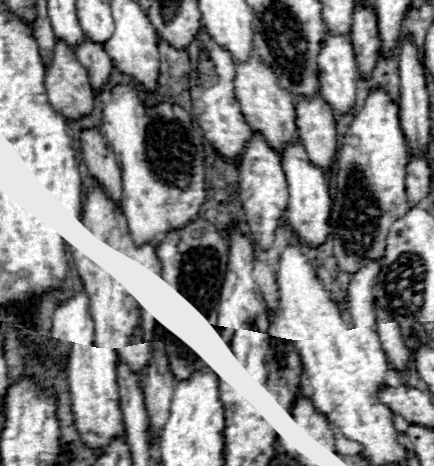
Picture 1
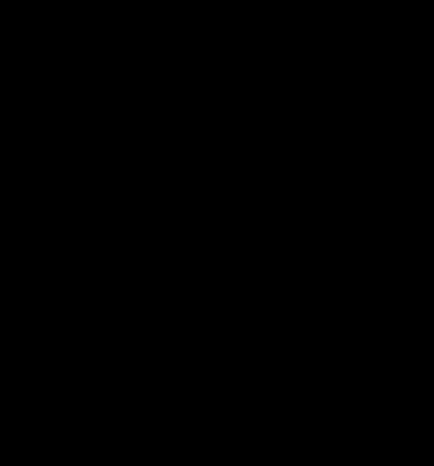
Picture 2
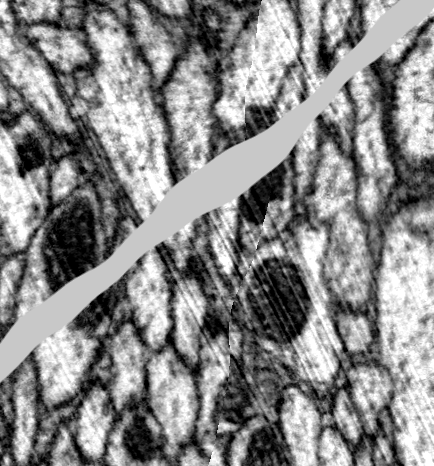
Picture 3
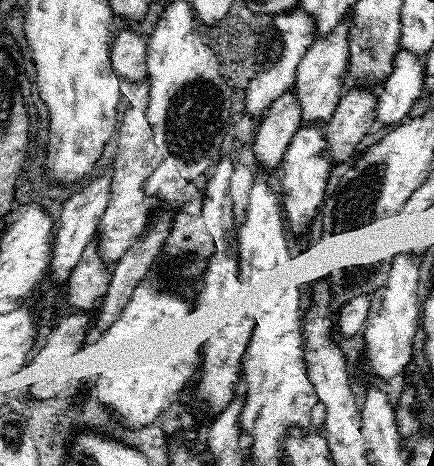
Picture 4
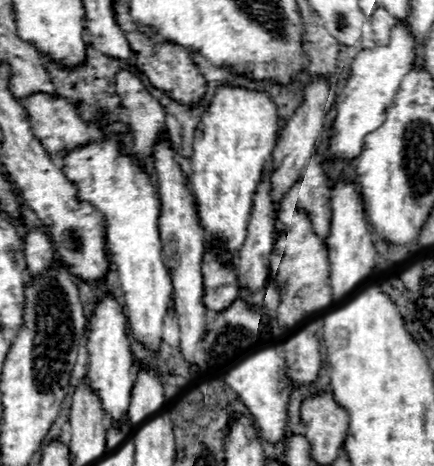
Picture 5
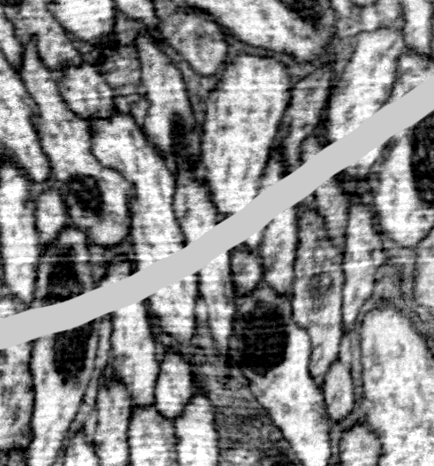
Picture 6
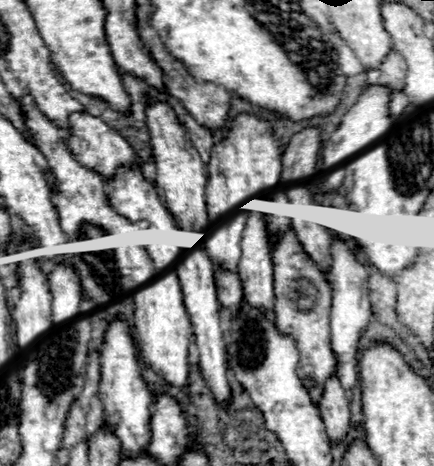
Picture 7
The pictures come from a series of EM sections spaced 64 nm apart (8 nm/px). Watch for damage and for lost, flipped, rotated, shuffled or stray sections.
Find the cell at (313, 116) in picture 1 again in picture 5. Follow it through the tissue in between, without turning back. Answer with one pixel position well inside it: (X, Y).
(88, 420)

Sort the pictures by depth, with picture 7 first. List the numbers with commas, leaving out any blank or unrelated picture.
7, 6, 5, 4, 3, 1

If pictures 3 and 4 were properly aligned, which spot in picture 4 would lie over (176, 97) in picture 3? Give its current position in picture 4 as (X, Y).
(220, 396)

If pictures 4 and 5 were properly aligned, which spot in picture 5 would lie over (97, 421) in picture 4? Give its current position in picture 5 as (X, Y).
(262, 53)

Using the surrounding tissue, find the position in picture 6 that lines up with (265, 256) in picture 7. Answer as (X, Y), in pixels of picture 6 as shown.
(288, 256)

